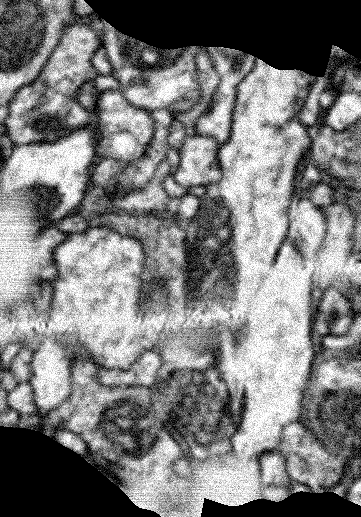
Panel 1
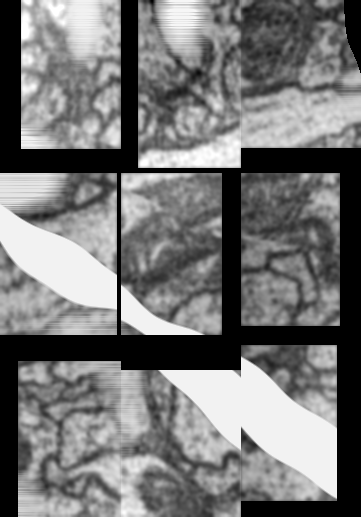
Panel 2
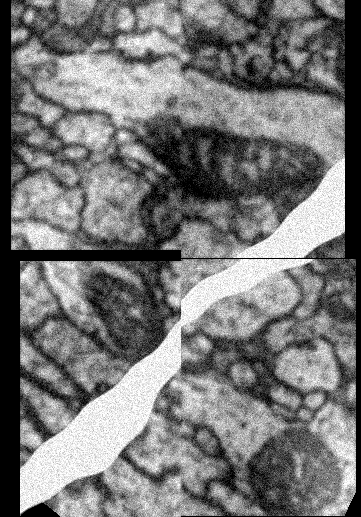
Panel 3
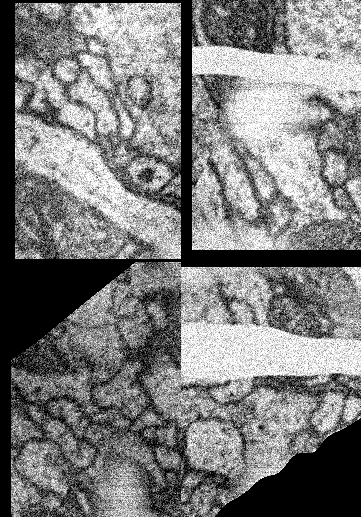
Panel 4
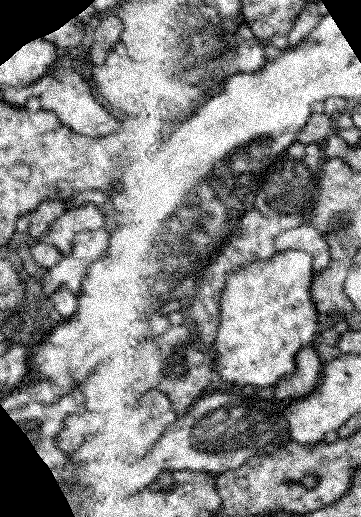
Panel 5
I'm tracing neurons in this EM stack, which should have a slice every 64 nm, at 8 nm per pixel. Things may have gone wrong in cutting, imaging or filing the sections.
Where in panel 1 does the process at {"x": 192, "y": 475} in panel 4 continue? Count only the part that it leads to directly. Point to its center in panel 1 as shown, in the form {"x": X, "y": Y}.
{"x": 19, "y": 400}

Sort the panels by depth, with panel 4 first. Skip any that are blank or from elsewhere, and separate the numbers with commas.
4, 5, 3, 2, 1

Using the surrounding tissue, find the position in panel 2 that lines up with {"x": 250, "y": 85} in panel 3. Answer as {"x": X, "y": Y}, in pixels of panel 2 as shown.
{"x": 192, "y": 141}

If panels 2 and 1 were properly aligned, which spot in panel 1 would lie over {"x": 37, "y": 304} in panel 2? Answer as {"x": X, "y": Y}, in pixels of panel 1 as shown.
{"x": 245, "y": 159}

